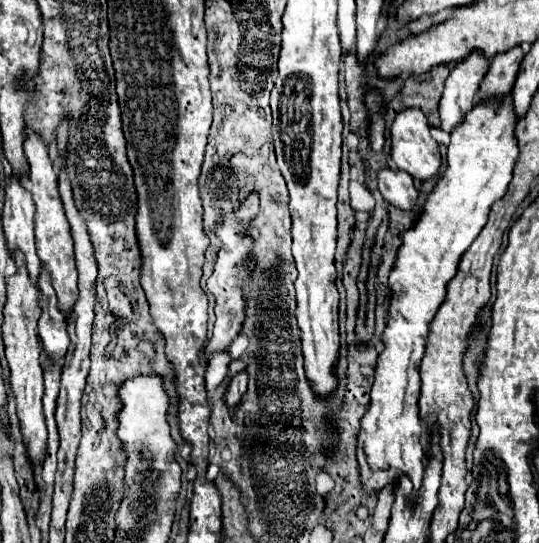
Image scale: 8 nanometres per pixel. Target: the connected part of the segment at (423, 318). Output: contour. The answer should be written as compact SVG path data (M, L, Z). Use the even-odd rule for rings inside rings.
M475 51L475 55L469 55L467 61L455 65L445 81L445 91L439 101L439 129L451 133L459 123L461 125L451 133L447 169L427 195L417 223L403 233L395 267L389 273L391 305L387 327L383 331L385 349L377 359L369 409L361 419L357 437L359 479L365 495L379 493L387 485L397 487L401 475L407 475L413 483L413 495L409 495L411 501L421 489L425 467L421 443L423 425L417 401L421 387L419 363L423 359L429 323L445 299L445 287L457 273L461 255L485 227L491 205L505 195L511 183L515 159L519 157L513 133L517 117L511 107L511 95L475 105L475 95L487 69L489 59L477 55Z

